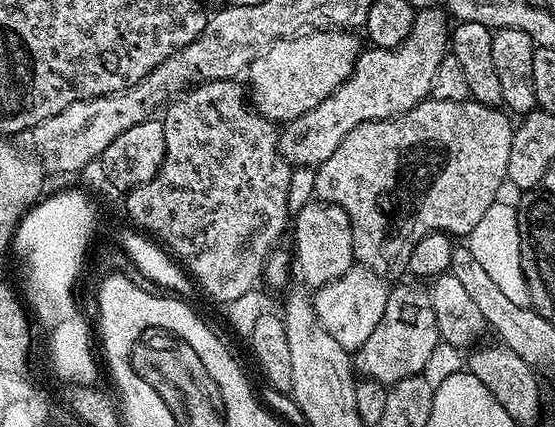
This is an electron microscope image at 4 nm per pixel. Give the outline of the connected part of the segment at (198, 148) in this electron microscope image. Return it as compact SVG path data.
M213 78L200 81L198 85L191 88L196 88L196 90L188 89L186 92L180 93L161 114L161 121L165 128L165 160L161 164L159 174L153 176L153 180L149 180L149 184L141 184L137 188L126 191L125 194L127 214L132 218L130 221L144 234L150 235L155 242L166 247L183 270L191 276L194 285L199 290L203 289L209 297L216 298L220 304L236 300L245 292L256 289L257 283L262 279L263 265L265 265L273 250L271 245L274 244L275 237L278 236L279 229L283 226L283 217L288 217L289 214L287 201L289 200L289 184L291 183L291 171L293 169L291 163L284 158L283 153L279 150L280 127L276 123L270 122L266 116L259 113L251 105L245 97L244 87L242 90L238 86L239 84L238 81L230 78Z

